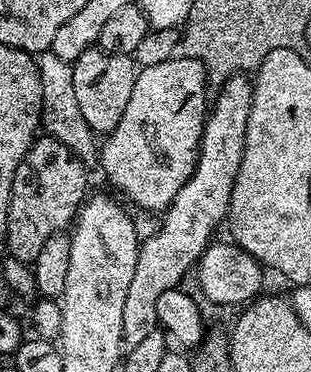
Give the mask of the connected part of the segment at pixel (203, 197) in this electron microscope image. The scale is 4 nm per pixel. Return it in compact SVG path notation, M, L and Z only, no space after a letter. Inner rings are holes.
M247 75L231 77L218 88L217 93L219 98L216 101L214 98L203 128L193 175L162 214L164 217L159 230L139 246L137 267L125 295L125 308L121 311L123 343L127 349L137 347L145 335L156 332L159 325L157 295L176 288L182 278L198 266L199 256L216 236L215 228L227 221L233 183L237 179L241 155L245 151L245 127L249 123L249 111L253 103L252 78Z

